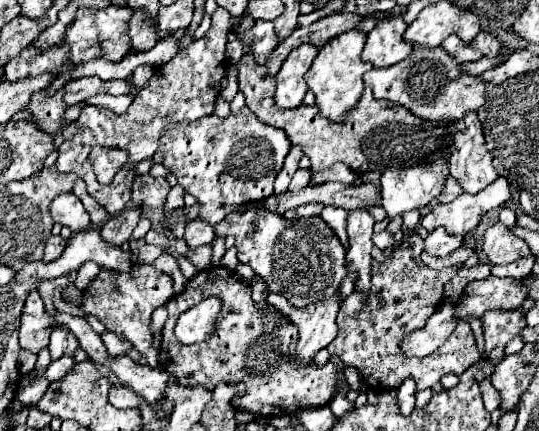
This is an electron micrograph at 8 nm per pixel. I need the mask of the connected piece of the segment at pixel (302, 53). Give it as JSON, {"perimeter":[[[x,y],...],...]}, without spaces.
{"perimeter":[[[301,44],[285,58],[281,70],[275,76],[277,78],[275,102],[279,108],[301,106],[303,96],[309,90],[303,76],[311,68],[315,56],[317,56],[317,48],[313,44]]]}

